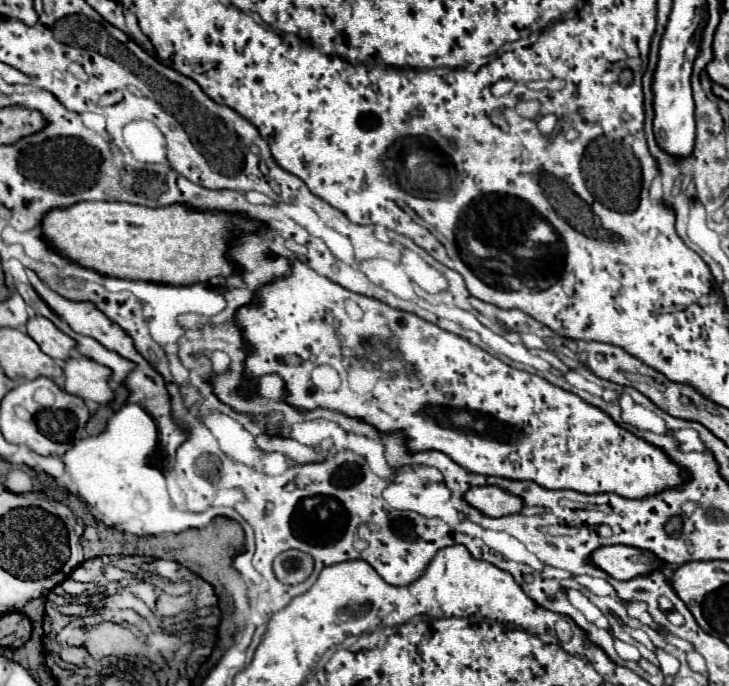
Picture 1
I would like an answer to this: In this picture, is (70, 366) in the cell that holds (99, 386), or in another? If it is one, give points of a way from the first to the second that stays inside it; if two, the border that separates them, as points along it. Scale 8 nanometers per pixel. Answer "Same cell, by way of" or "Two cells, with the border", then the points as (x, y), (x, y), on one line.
Same cell, by way of (78, 377)

